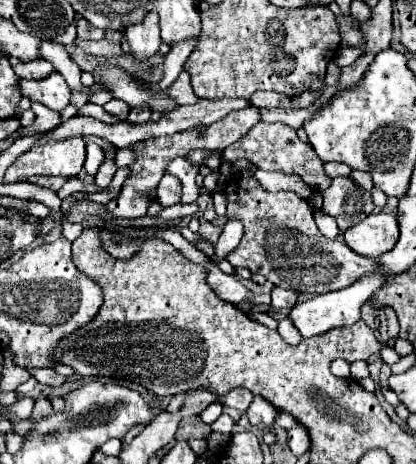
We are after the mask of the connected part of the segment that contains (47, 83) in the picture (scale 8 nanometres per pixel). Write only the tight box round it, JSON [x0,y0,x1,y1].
[19,71,71,111]

